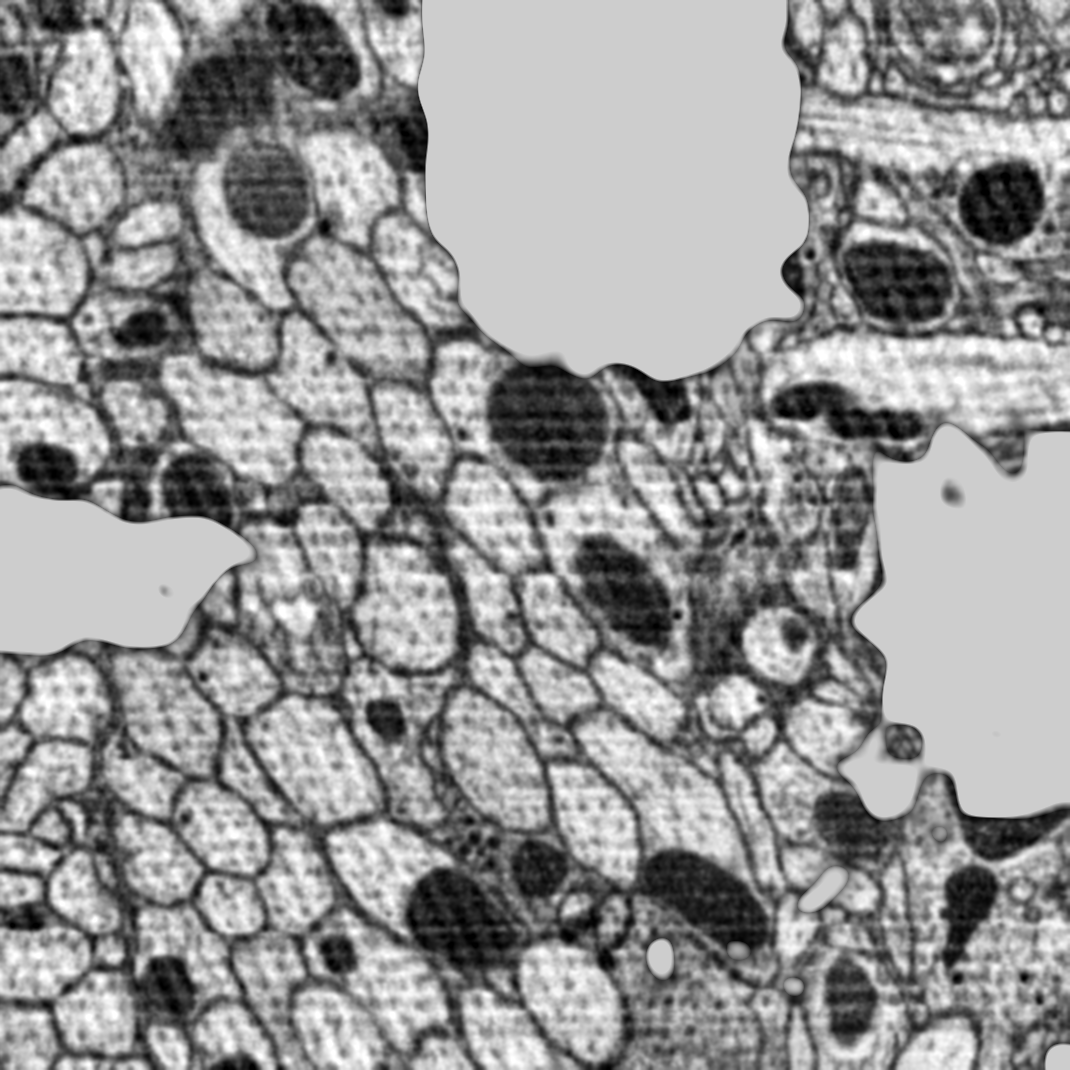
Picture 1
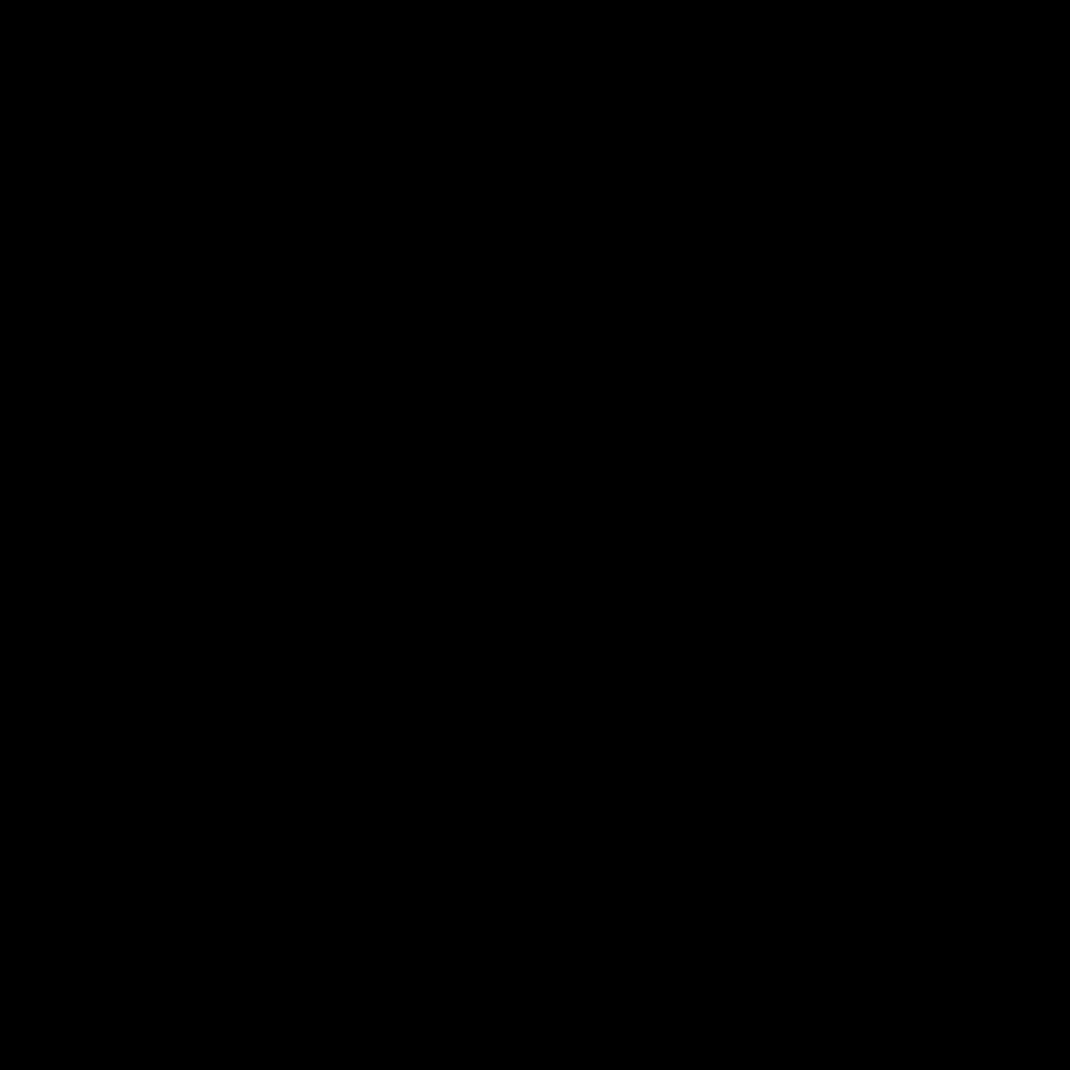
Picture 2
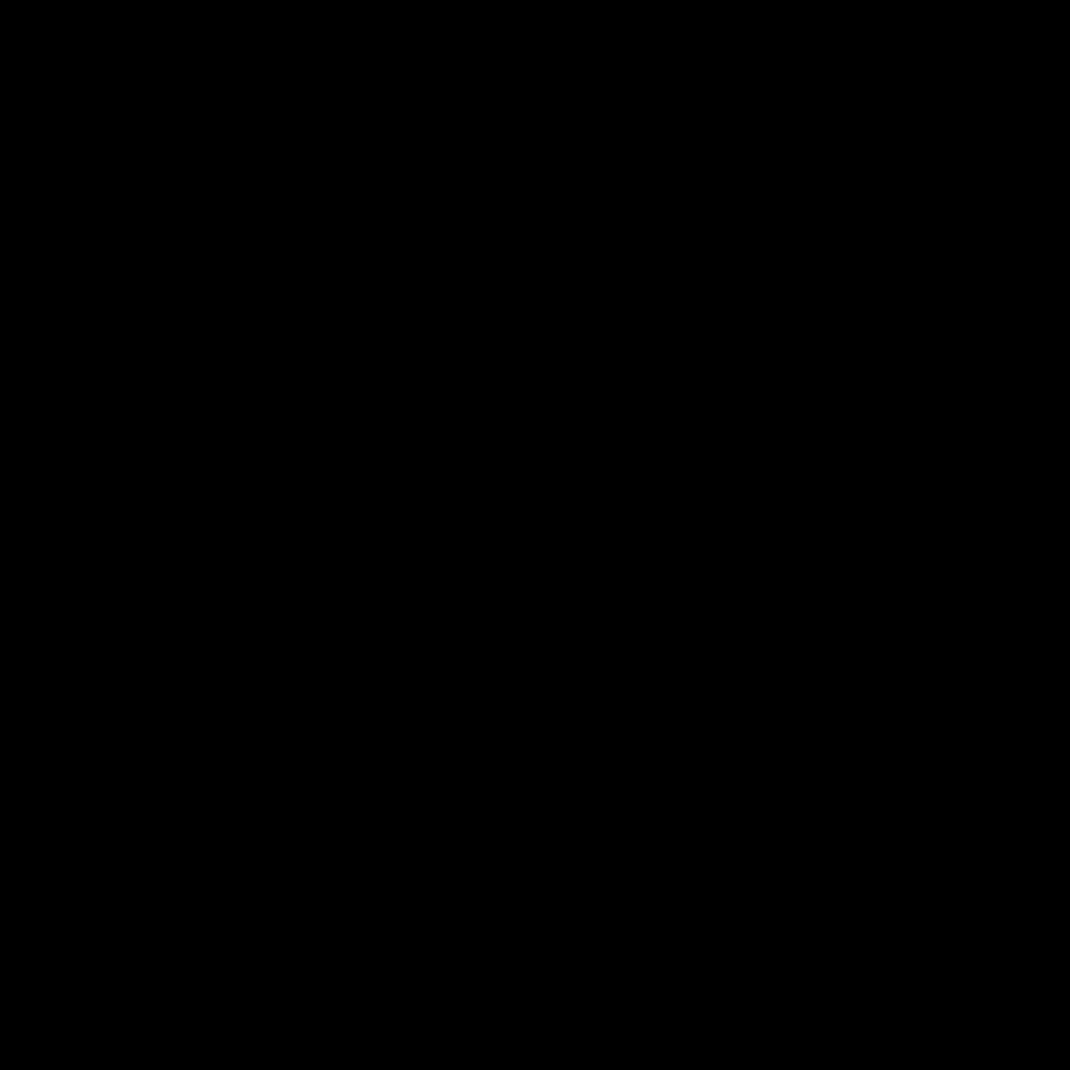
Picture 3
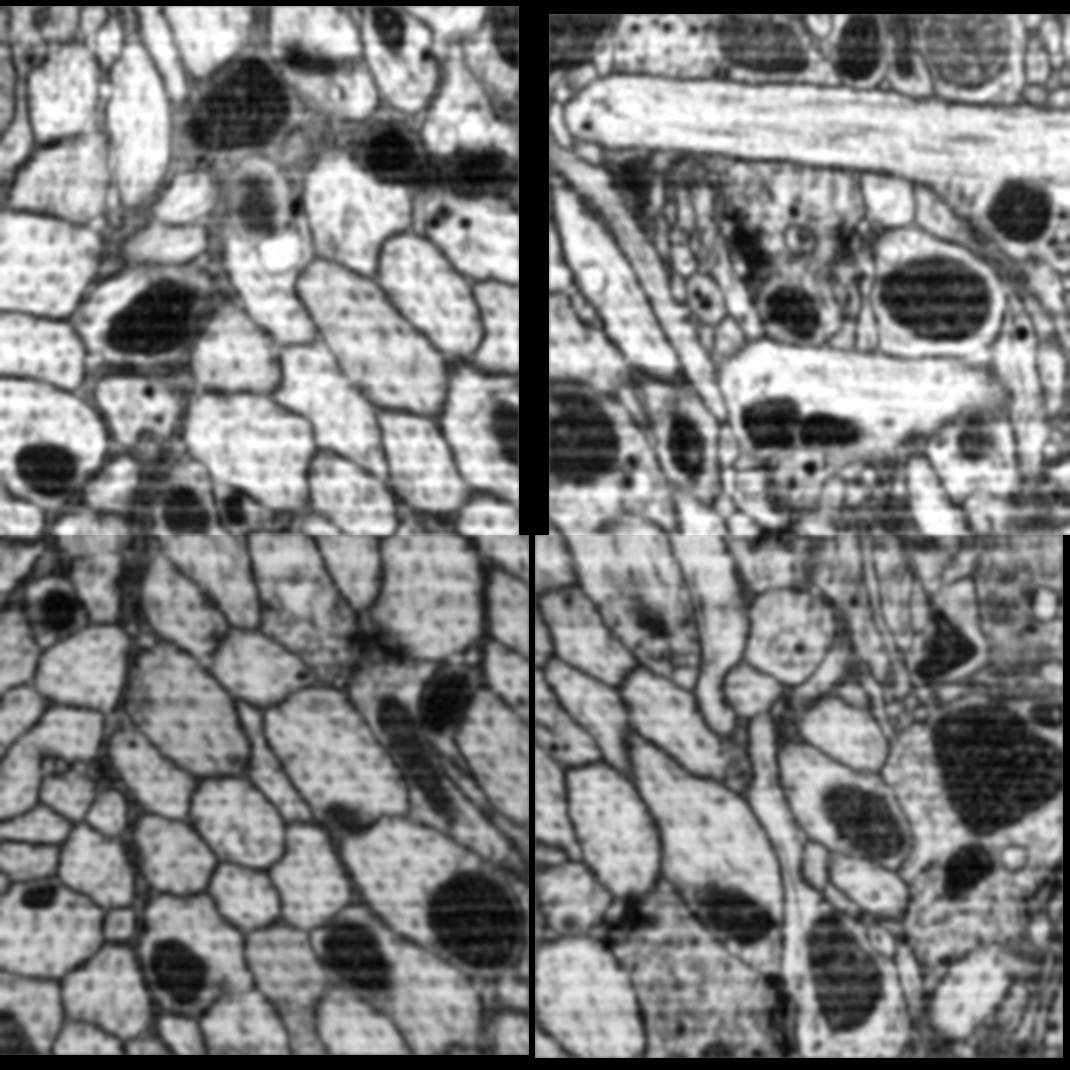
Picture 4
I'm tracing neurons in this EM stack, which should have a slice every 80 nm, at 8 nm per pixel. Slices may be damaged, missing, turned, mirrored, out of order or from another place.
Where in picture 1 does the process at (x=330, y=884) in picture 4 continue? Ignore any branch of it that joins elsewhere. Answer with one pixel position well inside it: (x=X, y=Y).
(x=296, y=887)

